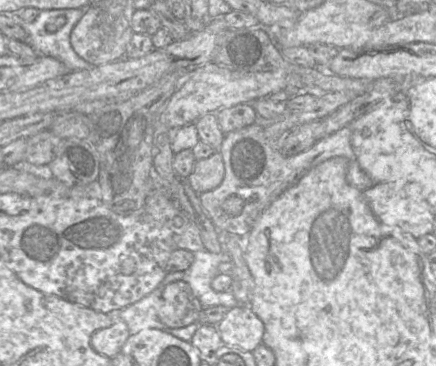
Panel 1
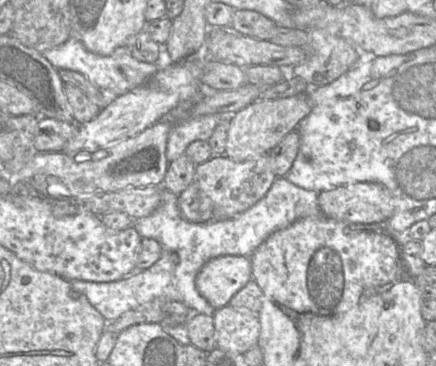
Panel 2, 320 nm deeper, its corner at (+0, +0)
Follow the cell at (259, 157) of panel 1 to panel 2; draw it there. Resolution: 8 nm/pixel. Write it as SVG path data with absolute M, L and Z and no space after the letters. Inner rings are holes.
M194 182L178 195L178 208L182 217L189 222L213 221L213 202Z

